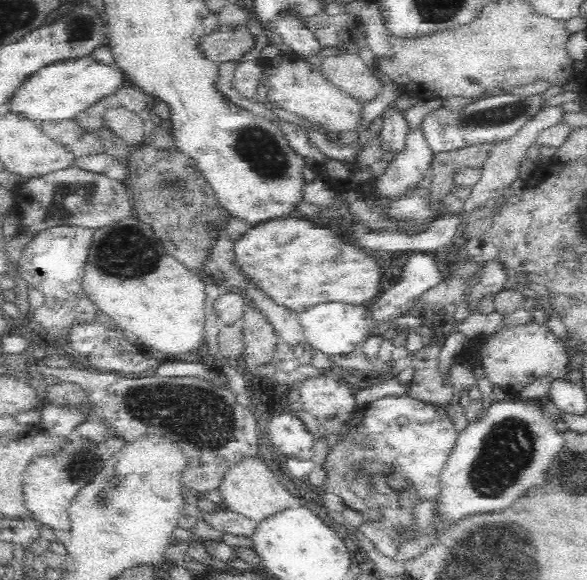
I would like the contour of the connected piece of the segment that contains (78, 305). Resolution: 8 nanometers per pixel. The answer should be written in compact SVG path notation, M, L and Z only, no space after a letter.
M76 226L49 227L26 243L19 260L20 273L31 288L36 285L46 297L46 319L36 319L35 326L40 326L46 335L42 342L55 337L67 337L71 328L85 324L94 324L98 317L96 304L83 291L81 280L85 275L89 251L95 230Z

